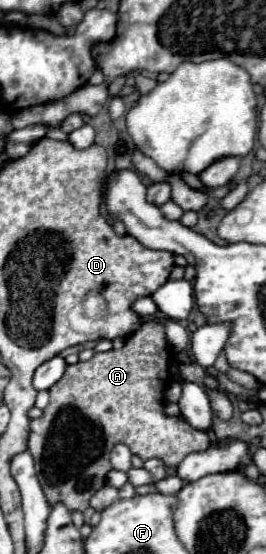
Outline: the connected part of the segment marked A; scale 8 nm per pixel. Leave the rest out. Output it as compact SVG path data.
M152 321L144 323L132 335L128 335L122 349L96 353L90 361L68 365L62 379L48 389L50 403L44 409L44 417L30 421L28 451L34 457L38 481L50 505L62 501L70 511L86 511L90 505L90 497L106 483L106 473L112 469L108 455L116 443L134 447L134 455L138 455L142 461L152 457L164 461L166 477L172 477L176 473L178 463L188 453L202 451L210 445L208 435L200 429L194 429L184 417L164 415L166 385L168 385L168 343L164 327Z

